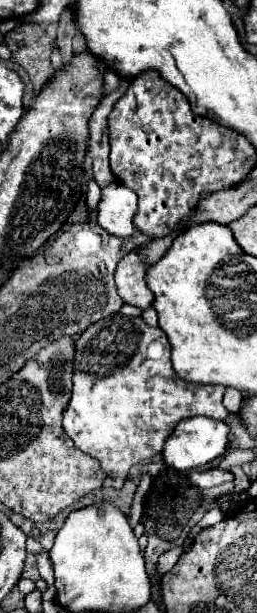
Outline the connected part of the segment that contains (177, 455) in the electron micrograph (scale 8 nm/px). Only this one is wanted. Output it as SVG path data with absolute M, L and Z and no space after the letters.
M203 415L189 417L189 419L183 419L167 439L167 445L163 449L163 461L165 465L175 467L177 471L187 471L223 457L227 449L229 449L229 425L225 421L203 417Z

